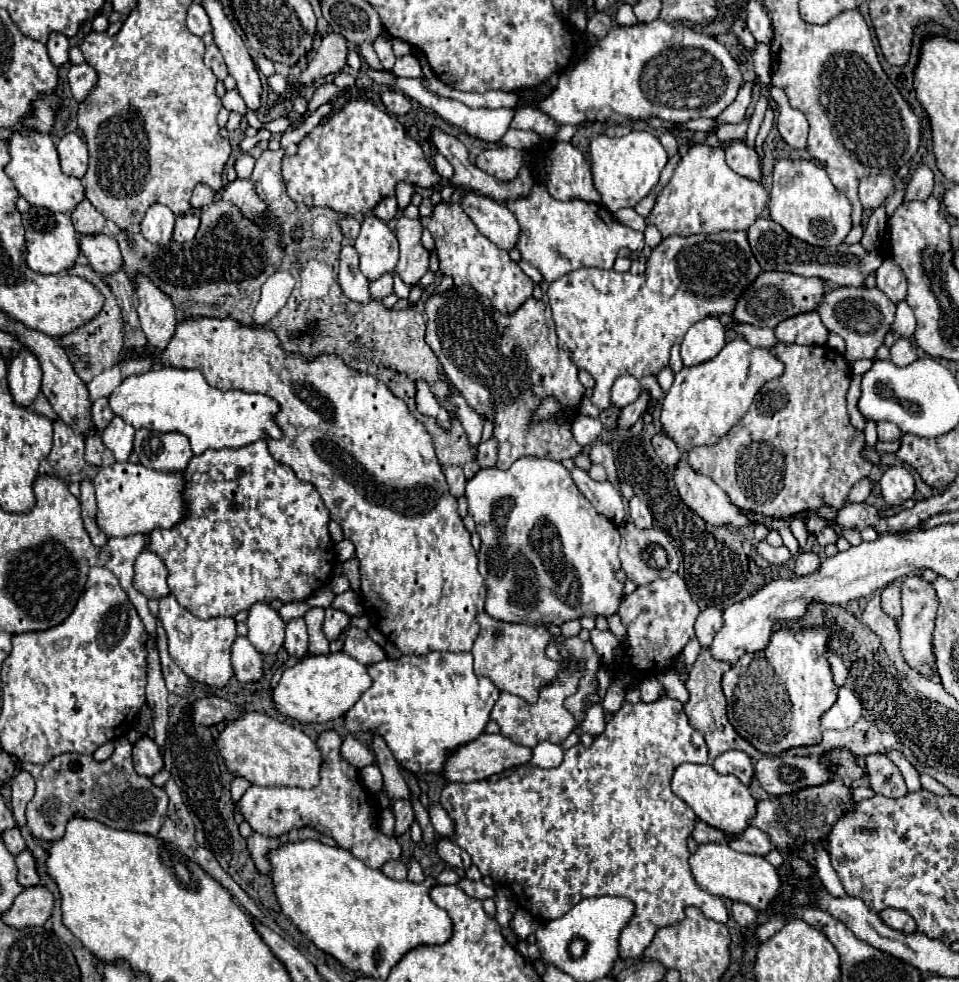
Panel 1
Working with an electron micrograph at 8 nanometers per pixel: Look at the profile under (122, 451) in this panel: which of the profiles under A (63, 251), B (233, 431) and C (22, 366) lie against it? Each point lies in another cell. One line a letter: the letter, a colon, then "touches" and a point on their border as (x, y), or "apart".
A: apart
B: touches (125, 420)
C: apart

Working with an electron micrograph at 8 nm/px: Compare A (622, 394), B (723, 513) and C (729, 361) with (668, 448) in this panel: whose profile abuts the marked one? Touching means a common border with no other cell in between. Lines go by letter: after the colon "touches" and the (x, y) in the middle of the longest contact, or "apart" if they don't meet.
A: apart
B: touches (677, 463)
C: touches (674, 442)

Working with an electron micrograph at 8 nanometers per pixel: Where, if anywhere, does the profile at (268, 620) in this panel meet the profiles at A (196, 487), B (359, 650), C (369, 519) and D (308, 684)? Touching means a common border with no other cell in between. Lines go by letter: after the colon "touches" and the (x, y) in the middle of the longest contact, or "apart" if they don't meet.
A: touches (256, 602)
B: apart
C: apart
D: apart

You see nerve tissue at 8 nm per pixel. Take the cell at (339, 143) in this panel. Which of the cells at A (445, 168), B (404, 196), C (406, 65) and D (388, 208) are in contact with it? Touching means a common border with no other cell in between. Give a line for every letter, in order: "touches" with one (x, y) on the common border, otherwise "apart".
A: touches (438, 173)
B: touches (403, 181)
C: apart
D: touches (380, 201)

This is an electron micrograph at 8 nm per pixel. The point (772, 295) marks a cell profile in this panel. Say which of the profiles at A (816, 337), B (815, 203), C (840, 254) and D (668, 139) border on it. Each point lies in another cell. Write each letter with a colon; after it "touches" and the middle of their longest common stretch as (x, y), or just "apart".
A: touches (793, 315)
B: apart
C: touches (794, 273)
D: apart

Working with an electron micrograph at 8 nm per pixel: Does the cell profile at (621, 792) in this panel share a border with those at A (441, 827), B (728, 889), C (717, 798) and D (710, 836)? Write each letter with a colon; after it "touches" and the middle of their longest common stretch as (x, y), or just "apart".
A: touches (448, 817)
B: touches (698, 883)
C: touches (678, 795)
D: touches (694, 827)

